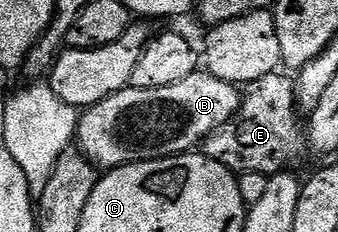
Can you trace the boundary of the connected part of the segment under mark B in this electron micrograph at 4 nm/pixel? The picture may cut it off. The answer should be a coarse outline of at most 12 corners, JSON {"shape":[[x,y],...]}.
{"shape":[[197,70],[127,87],[78,120],[104,170],[181,156],[236,117],[242,92]]}

